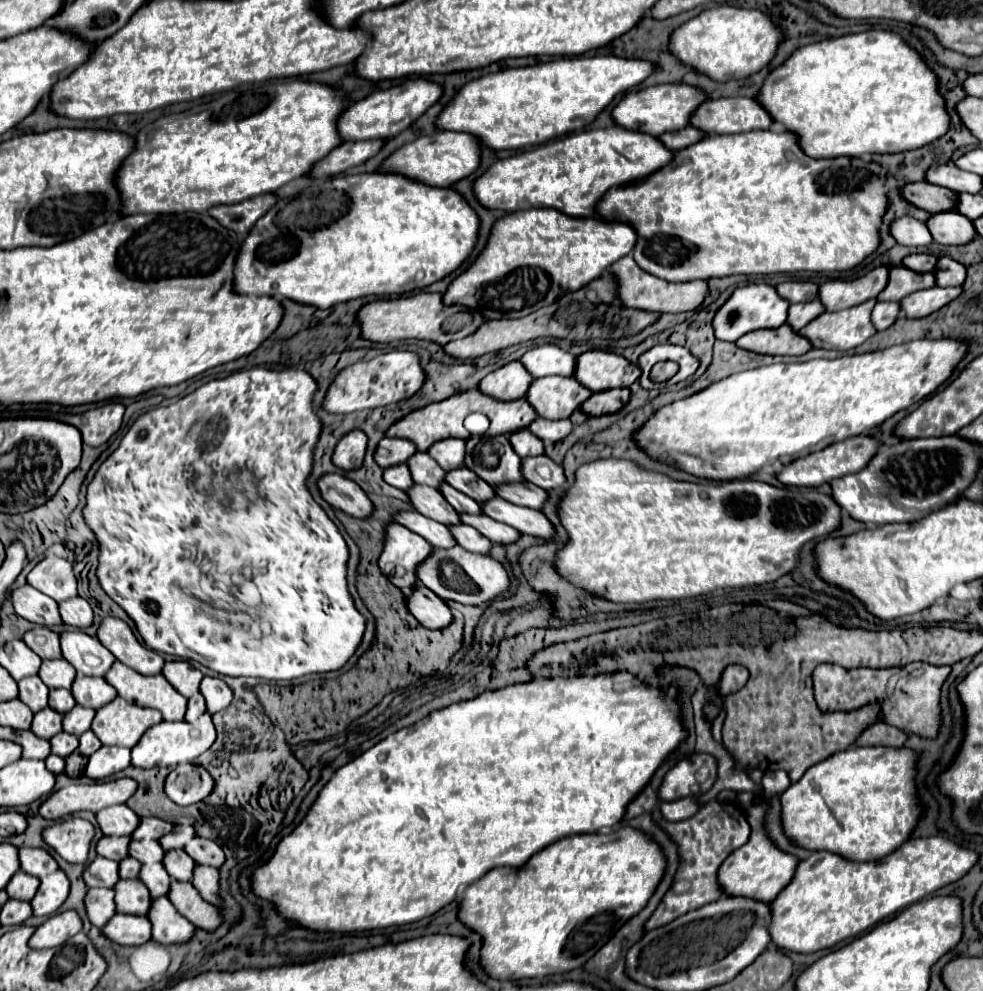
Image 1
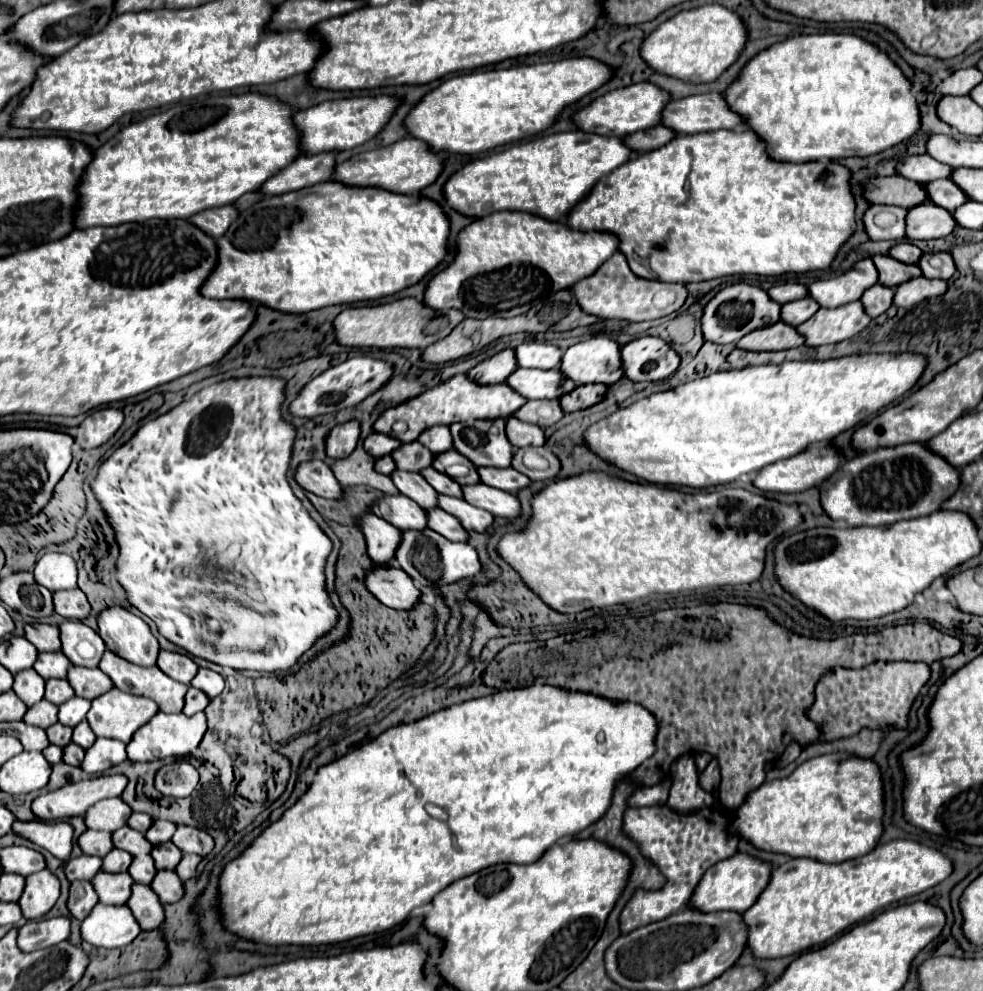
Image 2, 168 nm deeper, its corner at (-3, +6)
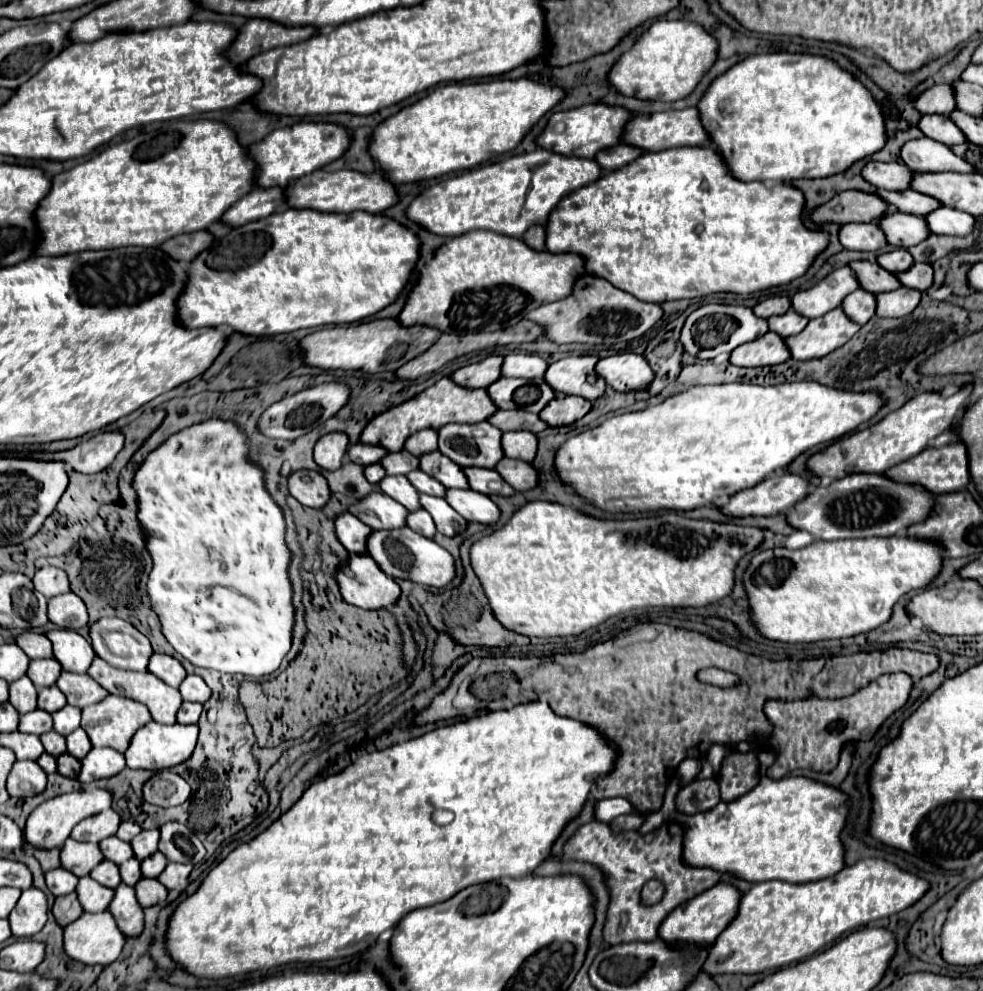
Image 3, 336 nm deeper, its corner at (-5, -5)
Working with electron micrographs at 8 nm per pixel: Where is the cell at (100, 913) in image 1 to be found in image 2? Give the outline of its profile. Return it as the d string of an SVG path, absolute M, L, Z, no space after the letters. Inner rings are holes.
M81 880L81 882L73 882L71 884L67 906L69 906L69 910L71 910L71 914L75 918L85 920L87 914L91 912L91 908L95 908L97 902L99 902L99 896L97 896L97 892L95 892L91 882Z

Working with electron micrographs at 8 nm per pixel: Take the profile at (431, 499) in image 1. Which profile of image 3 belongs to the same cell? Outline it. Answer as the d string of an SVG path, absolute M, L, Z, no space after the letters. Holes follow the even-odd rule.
M387 475L387 479L381 481L379 489L393 497L397 503L401 503L403 507L407 507L409 511L417 511L421 509L419 505L419 499L417 499L417 489L401 475Z

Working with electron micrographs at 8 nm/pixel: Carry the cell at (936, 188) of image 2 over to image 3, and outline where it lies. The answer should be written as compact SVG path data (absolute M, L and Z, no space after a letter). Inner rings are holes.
M913 189L909 191L875 191L877 195L881 195L881 199L885 199L889 203L889 207L903 211L903 213L911 213L911 215L927 215L933 209L937 209L941 203L929 195L917 193Z

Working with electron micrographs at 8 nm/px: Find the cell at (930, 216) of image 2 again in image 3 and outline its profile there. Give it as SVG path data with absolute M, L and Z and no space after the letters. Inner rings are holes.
M889 211L889 215L883 215L881 221L881 231L885 231L887 243L893 247L913 247L917 243L921 243L923 239L927 239L929 229L925 225L925 221L917 215L909 215L909 213L899 213L899 211Z

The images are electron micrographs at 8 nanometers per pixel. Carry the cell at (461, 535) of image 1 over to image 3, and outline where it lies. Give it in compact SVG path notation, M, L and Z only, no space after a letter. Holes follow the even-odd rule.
M417 509L417 511L409 513L407 527L409 527L409 529L413 529L415 533L423 535L423 537L429 537L429 539L435 535L433 519L431 519L431 515L429 515L425 509Z

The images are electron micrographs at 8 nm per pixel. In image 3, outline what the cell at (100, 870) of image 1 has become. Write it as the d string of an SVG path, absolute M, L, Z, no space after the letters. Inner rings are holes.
M57 867L57 869L45 873L45 883L47 883L49 891L51 891L55 897L57 897L57 895L67 895L69 891L73 891L75 885L77 885L77 881L79 881L79 879L77 879L71 871L67 871L67 869L63 869L63 867Z

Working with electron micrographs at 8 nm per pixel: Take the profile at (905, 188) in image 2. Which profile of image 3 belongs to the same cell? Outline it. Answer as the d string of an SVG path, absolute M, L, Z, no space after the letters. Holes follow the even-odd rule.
M843 191L835 195L831 201L819 205L811 213L811 221L817 225L823 223L867 223L857 219L871 219L877 221L887 211L887 203L879 199L875 193L861 193L861 191Z

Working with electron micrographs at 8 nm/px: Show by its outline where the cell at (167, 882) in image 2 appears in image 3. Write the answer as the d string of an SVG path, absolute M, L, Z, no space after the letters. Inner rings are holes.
M141 879L141 883L135 883L135 895L141 907L151 907L165 903L167 899L167 889L157 881L157 879Z

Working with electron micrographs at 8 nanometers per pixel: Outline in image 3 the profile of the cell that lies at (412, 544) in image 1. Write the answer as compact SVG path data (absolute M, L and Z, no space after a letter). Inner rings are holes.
M349 513L337 515L335 531L337 531L337 539L349 553L365 551L365 541L367 541L367 535L371 533L371 529L365 523L357 521L355 515L349 515Z

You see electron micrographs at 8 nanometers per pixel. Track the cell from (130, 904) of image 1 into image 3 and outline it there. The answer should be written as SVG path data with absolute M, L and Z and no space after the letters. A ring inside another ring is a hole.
M81 877L77 887L75 887L75 893L79 897L81 907L89 913L105 911L107 905L111 903L111 899L113 899L113 889L107 889L103 885L99 885L91 877Z

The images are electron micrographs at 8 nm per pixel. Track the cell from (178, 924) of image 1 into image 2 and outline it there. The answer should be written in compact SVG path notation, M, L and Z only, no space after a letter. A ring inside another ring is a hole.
M135 884L127 906L131 908L133 916L137 918L139 926L143 930L155 930L165 922L163 904L161 904L159 896L155 896L155 892L151 892L149 886Z

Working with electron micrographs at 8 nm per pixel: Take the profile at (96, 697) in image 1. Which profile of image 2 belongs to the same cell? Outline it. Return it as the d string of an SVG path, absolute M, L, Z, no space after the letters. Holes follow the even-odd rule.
M71 666L67 680L73 686L75 694L81 698L87 698L87 700L95 700L97 696L101 696L103 692L109 692L113 688L111 678L105 672L101 672L99 668L91 670L91 668Z

